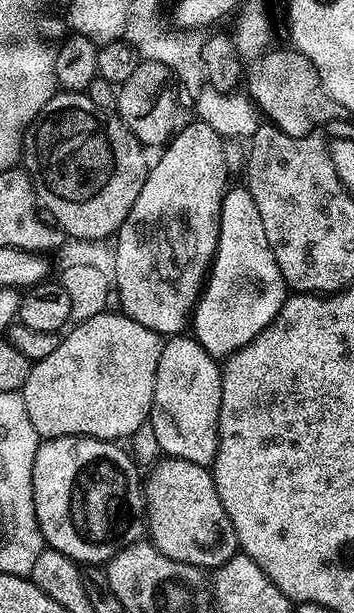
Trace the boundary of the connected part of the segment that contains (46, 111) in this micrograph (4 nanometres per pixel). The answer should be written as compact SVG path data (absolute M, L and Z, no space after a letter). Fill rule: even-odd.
M59 90L27 128L21 164L35 187L36 201L47 207L46 215L70 239L72 236L75 240L103 240L106 236L114 237L129 210L133 210L133 202L137 202L137 194L141 194L141 186L145 186L149 167L146 154L144 145L123 125L114 111L97 106L86 91Z

